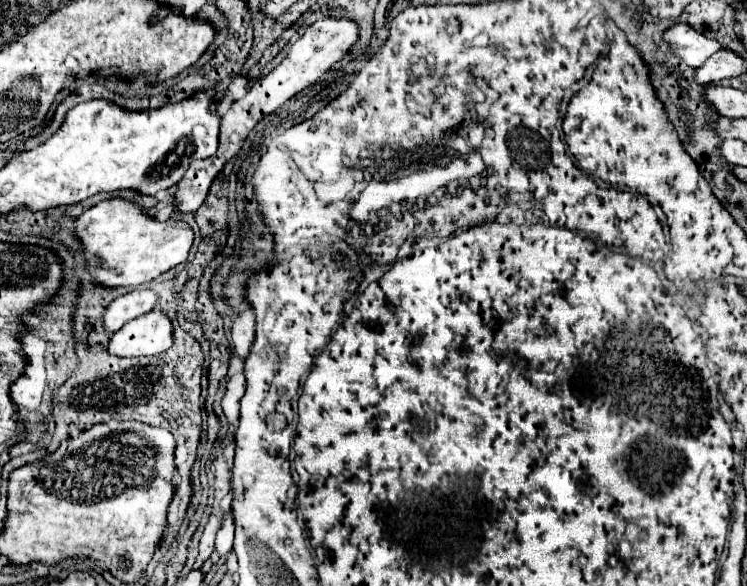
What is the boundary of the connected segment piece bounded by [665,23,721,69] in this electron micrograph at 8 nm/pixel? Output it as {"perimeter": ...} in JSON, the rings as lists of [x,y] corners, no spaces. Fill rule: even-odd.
{"perimeter":[[[677,23],[665,33],[665,41],[671,45],[671,49],[691,67],[701,67],[713,53],[721,51],[721,43],[715,39],[705,37],[697,29]]]}

